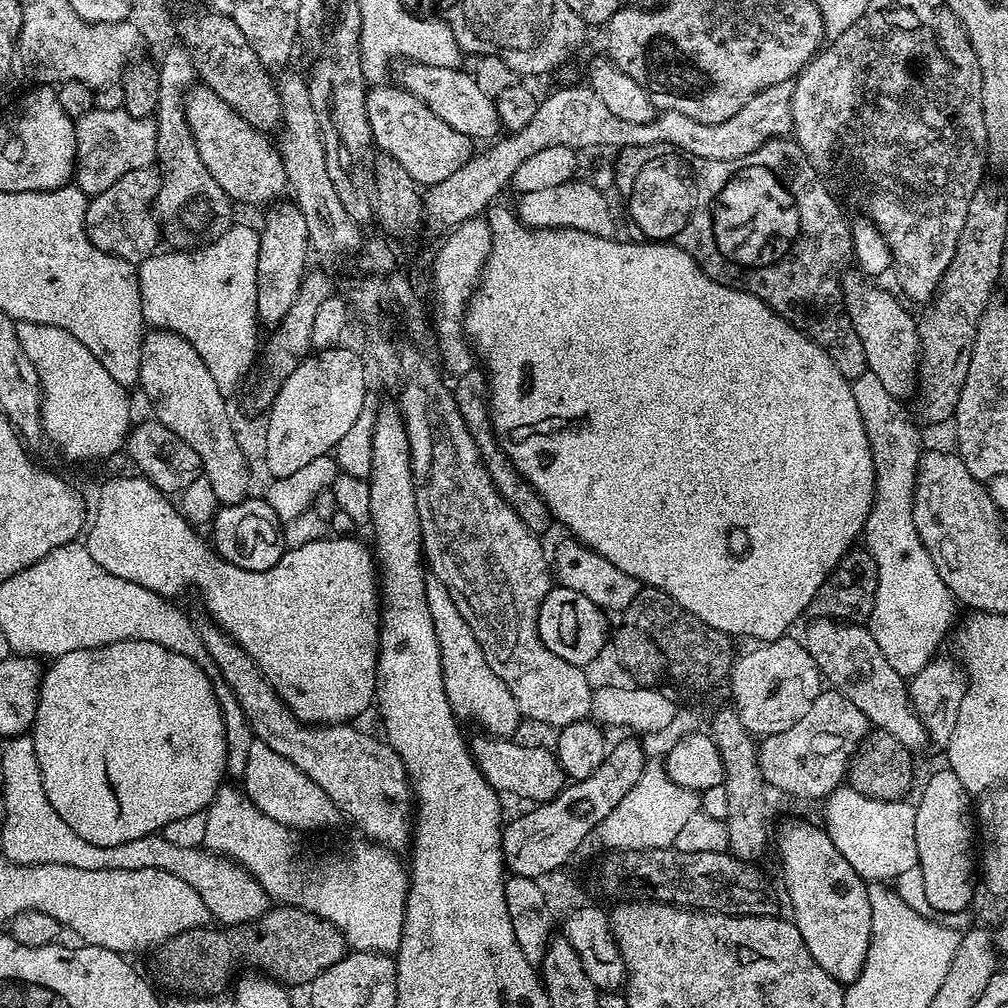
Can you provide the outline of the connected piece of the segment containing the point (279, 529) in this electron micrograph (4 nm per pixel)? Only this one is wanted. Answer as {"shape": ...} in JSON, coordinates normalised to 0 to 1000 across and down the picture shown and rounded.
{"shape":[[[245,494],[235,500],[215,503],[208,527],[209,539],[219,554],[232,562],[240,562],[240,565],[268,565],[268,562],[279,556],[284,547],[280,517],[262,494]]]}

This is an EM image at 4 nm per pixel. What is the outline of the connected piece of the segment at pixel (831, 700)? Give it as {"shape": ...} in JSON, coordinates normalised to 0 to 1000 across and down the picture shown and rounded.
{"shape":[[[815,685],[792,716],[782,724],[764,728],[753,735],[758,776],[769,785],[771,782],[794,794],[816,795],[838,777],[845,749],[852,744],[862,725],[860,712],[843,692],[828,685]]]}

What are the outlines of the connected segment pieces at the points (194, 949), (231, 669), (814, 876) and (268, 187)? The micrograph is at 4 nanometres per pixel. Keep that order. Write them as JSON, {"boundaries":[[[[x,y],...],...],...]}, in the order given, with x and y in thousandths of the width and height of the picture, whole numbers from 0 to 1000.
{"boundaries":[[[[270,899],[264,907],[260,907],[248,917],[235,917],[223,921],[203,919],[170,929],[168,933],[158,938],[157,943],[159,943],[159,964],[169,979],[179,983],[176,985],[193,986],[198,990],[214,990],[226,975],[225,980],[231,975],[237,956],[243,956],[246,959],[243,961],[253,962],[281,978],[309,977],[310,972],[315,970],[315,966],[319,966],[319,962],[331,958],[331,954],[335,954],[343,947],[343,936],[335,919],[329,918],[315,907],[297,900]]],[[[202,613],[194,619],[196,629],[206,646],[206,654],[212,660],[218,662],[218,671],[226,678],[228,686],[234,689],[234,694],[238,697],[238,702],[242,705],[242,710],[246,713],[246,718],[250,721],[250,730],[258,734],[272,748],[280,748],[296,764],[303,766],[309,774],[315,776],[319,784],[331,796],[331,800],[337,806],[338,811],[350,813],[357,820],[357,825],[370,838],[377,838],[380,841],[396,843],[404,842],[409,831],[411,820],[411,779],[405,772],[405,765],[399,756],[399,752],[393,747],[384,733],[376,729],[368,730],[365,726],[360,726],[357,722],[349,722],[348,717],[344,718],[303,718],[297,714],[290,705],[282,699],[276,688],[270,683],[270,678],[258,667],[258,663],[240,645],[240,641],[234,638],[225,627],[218,624],[218,620],[209,614]]],[[[784,815],[777,819],[774,829],[772,831],[772,849],[774,851],[774,859],[776,861],[776,869],[778,871],[778,879],[782,885],[782,891],[786,899],[786,914],[790,927],[796,931],[795,936],[805,947],[811,956],[815,959],[815,962],[819,963],[819,966],[823,966],[829,973],[842,976],[849,972],[850,965],[856,960],[856,956],[859,952],[859,946],[862,940],[862,933],[864,931],[864,915],[865,909],[863,907],[863,893],[860,876],[851,868],[850,864],[843,859],[843,855],[839,855],[839,851],[831,845],[831,841],[827,839],[827,835],[822,831],[821,825],[813,818],[808,819],[800,815]]],[[[191,85],[182,92],[181,102],[183,104],[183,116],[188,125],[188,133],[192,137],[192,145],[196,145],[196,157],[200,157],[200,165],[204,165],[204,169],[208,169],[208,177],[212,177],[212,181],[216,181],[216,185],[220,185],[220,188],[226,197],[238,202],[262,202],[266,204],[271,201],[272,196],[278,196],[283,193],[286,187],[286,178],[284,177],[284,169],[280,165],[280,157],[278,156],[278,148],[273,142],[270,143],[263,132],[258,131],[255,127],[250,127],[242,117],[240,117],[232,109],[228,109],[228,105],[224,105],[224,101],[220,101],[220,97],[216,97],[216,93],[212,93],[212,89],[201,85]]]]}

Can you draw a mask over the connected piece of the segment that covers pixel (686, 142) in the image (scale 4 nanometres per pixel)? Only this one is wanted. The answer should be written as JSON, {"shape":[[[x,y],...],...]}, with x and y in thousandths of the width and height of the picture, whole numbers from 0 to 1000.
{"shape":[[[768,83],[760,89],[748,93],[748,97],[744,97],[744,101],[740,101],[740,105],[736,105],[736,109],[732,109],[732,113],[728,113],[728,117],[720,117],[720,121],[712,121],[711,123],[697,123],[681,113],[673,113],[673,109],[652,110],[647,119],[636,123],[621,121],[617,117],[611,117],[609,113],[605,113],[605,110],[601,109],[600,102],[591,95],[589,89],[584,85],[556,87],[553,91],[546,92],[541,99],[539,96],[533,102],[530,117],[526,117],[526,121],[522,121],[522,125],[518,125],[518,129],[497,134],[495,138],[481,146],[484,147],[481,151],[473,150],[458,165],[454,165],[454,169],[450,169],[450,173],[446,173],[446,177],[442,177],[442,181],[424,184],[419,194],[421,202],[419,218],[424,229],[426,226],[429,230],[440,232],[458,220],[473,217],[477,213],[476,209],[511,177],[512,170],[515,172],[519,168],[522,157],[530,157],[530,153],[534,153],[534,149],[542,149],[542,145],[547,143],[572,149],[578,149],[581,146],[587,146],[590,149],[597,149],[597,147],[616,149],[621,146],[661,142],[667,143],[676,151],[682,151],[686,155],[696,158],[736,158],[738,155],[746,156],[748,151],[762,139],[769,139],[770,136],[781,136],[785,129],[786,88],[782,83]]]}

